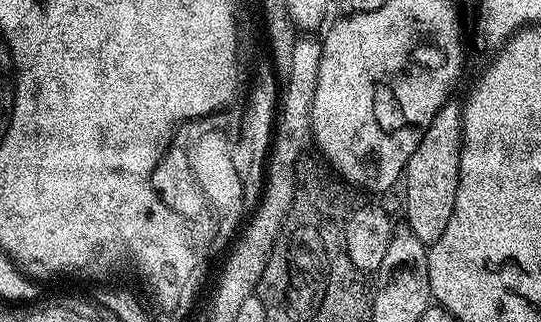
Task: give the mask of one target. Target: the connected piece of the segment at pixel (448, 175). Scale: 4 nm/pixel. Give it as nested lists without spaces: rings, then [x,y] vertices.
[[[448,100],[436,112],[425,142],[410,163],[410,197],[404,213],[405,225],[425,244],[440,240],[448,220],[452,220],[452,208],[456,204],[456,188],[460,180],[460,152],[462,151],[463,107]]]

